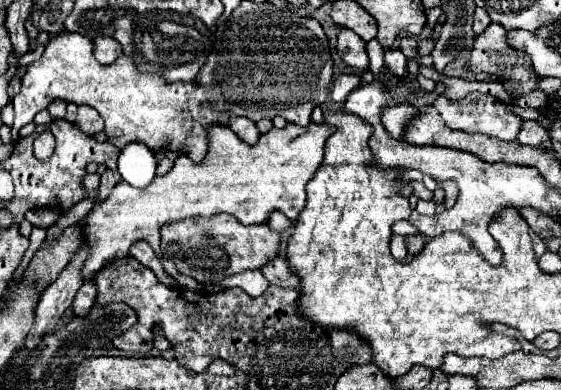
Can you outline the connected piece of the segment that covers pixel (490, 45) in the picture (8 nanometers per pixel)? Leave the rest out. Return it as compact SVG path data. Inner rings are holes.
M492 23L482 35L478 35L474 39L474 47L470 51L470 71L472 73L480 73L480 71L486 71L486 73L492 73L492 75L502 75L502 79L498 79L506 89L512 89L514 97L518 95L526 95L530 91L536 91L538 85L540 85L540 77L536 75L528 55L524 55L522 51L516 51L514 47L508 45L508 31L498 25L498 23Z

